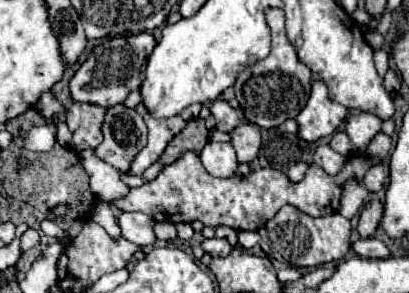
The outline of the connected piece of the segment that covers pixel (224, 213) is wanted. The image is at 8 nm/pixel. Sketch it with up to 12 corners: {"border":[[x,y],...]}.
{"border":[[184,153],[114,205],[154,221],[258,231],[284,205],[336,213],[346,181],[380,159],[338,175],[310,165],[216,179]]}

